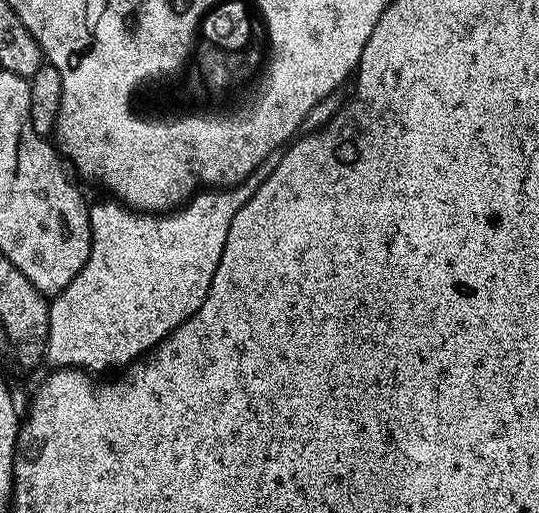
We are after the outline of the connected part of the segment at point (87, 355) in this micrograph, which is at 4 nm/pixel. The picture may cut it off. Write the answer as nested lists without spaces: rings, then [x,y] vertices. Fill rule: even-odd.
[[[246,183],[246,184],[243,184],[243,185],[242,185],[242,186],[241,186],[241,189],[239,189],[239,188],[236,188],[236,187],[234,187],[234,188],[231,188],[231,189],[230,189],[230,190],[229,190],[229,191],[202,191],[202,192],[199,192],[199,193],[198,193],[198,194],[197,194],[197,197],[196,197],[196,199],[194,199],[194,200],[191,200],[191,201],[190,201],[190,202],[189,202],[189,205],[188,205],[188,207],[182,207],[182,208],[179,208],[179,209],[178,209],[178,210],[177,210],[177,212],[175,212],[175,213],[174,213],[174,214],[173,214],[173,215],[146,215],[146,216],[143,216],[143,217],[142,217],[142,218],[141,218],[141,219],[142,219],[142,220],[143,220],[143,221],[142,221],[142,225],[138,225],[138,226],[136,226],[136,227],[135,227],[135,229],[134,229],[134,217],[135,217],[135,214],[134,214],[134,213],[133,213],[133,212],[131,212],[131,210],[130,210],[130,209],[129,209],[129,208],[126,208],[126,207],[119,207],[119,206],[118,206],[118,205],[117,205],[117,204],[114,204],[114,205],[115,205],[115,206],[114,206],[114,205],[98,205],[98,206],[96,206],[96,207],[95,207],[95,206],[93,206],[93,208],[91,208],[91,209],[90,209],[90,223],[91,223],[91,226],[92,226],[92,248],[91,248],[91,251],[90,251],[90,254],[89,254],[89,255],[88,255],[88,259],[87,259],[87,260],[86,260],[86,262],[85,262],[85,263],[84,263],[84,267],[83,267],[83,268],[82,268],[82,270],[81,270],[81,271],[80,271],[80,275],[76,275],[76,279],[74,279],[74,280],[73,280],[73,281],[72,281],[72,283],[71,283],[71,284],[70,284],[70,286],[68,286],[68,288],[67,288],[67,289],[65,289],[65,290],[64,290],[64,291],[63,291],[63,293],[60,293],[60,294],[57,294],[57,296],[55,296],[55,297],[54,297],[54,298],[53,298],[53,300],[51,300],[51,301],[50,301],[50,302],[49,302],[49,307],[50,307],[50,331],[51,331],[51,334],[54,334],[54,336],[51,336],[51,338],[50,338],[50,340],[49,340],[49,342],[48,342],[48,349],[49,349],[49,352],[50,352],[50,353],[51,353],[51,354],[52,354],[52,357],[53,357],[53,353],[54,353],[54,357],[55,357],[55,359],[56,359],[56,360],[58,360],[58,361],[78,361],[78,365],[79,365],[79,366],[77,366],[77,368],[78,368],[78,369],[79,369],[79,370],[82,370],[82,371],[89,371],[89,372],[90,372],[90,373],[91,373],[91,374],[94,374],[94,373],[102,373],[102,372],[104,372],[104,371],[105,371],[105,369],[110,369],[110,368],[112,368],[112,367],[113,367],[113,365],[122,365],[122,364],[124,364],[124,363],[125,363],[125,361],[126,361],[126,357],[127,357],[127,359],[128,359],[128,360],[130,360],[130,361],[134,361],[134,360],[136,360],[136,359],[137,359],[137,357],[138,357],[138,356],[140,356],[140,357],[139,357],[139,358],[141,358],[141,357],[142,357],[142,356],[143,356],[143,355],[146,355],[146,354],[149,354],[149,353],[150,353],[150,352],[151,352],[151,350],[153,350],[153,349],[154,349],[154,348],[155,348],[155,347],[157,347],[157,346],[159,346],[159,345],[161,345],[161,344],[162,344],[162,342],[163,342],[163,341],[165,341],[165,340],[166,340],[166,338],[167,338],[167,337],[169,337],[169,336],[171,336],[171,334],[173,334],[173,332],[174,332],[174,330],[175,330],[175,329],[177,329],[177,328],[178,328],[178,327],[179,327],[179,326],[181,326],[181,325],[183,325],[183,324],[185,324],[185,322],[186,322],[186,321],[188,321],[188,320],[190,320],[190,318],[191,318],[191,317],[193,317],[193,316],[194,316],[194,314],[195,314],[195,313],[197,313],[197,312],[198,312],[198,307],[199,307],[199,305],[203,305],[203,304],[204,304],[204,303],[205,303],[205,302],[206,302],[206,296],[207,296],[207,295],[208,295],[208,291],[209,291],[209,289],[210,289],[210,284],[211,284],[211,283],[212,283],[212,279],[213,279],[213,278],[214,278],[214,276],[215,276],[215,275],[216,275],[216,265],[218,265],[218,264],[219,264],[219,263],[220,263],[220,255],[221,255],[221,254],[222,254],[222,243],[223,243],[223,242],[224,242],[224,241],[226,241],[226,240],[227,240],[227,239],[228,239],[228,227],[232,227],[232,221],[233,221],[233,217],[234,217],[234,216],[235,216],[235,215],[236,215],[236,213],[237,213],[237,212],[238,212],[238,211],[239,211],[239,209],[240,209],[240,208],[242,208],[242,207],[244,207],[244,205],[245,205],[245,203],[246,203],[246,202],[248,202],[248,200],[250,200],[250,198],[251,198],[251,197],[253,197],[253,195],[254,195],[254,193],[255,193],[255,190],[256,190],[256,189],[255,189],[255,186],[254,186],[254,185],[252,185],[252,186],[250,186],[250,183]],[[110,337],[138,337],[138,338],[136,338],[136,339],[135,339],[135,341],[134,341],[134,345],[130,345],[130,346],[128,346],[128,347],[127,347],[127,349],[126,349],[126,357],[125,357],[125,355],[124,355],[124,354],[122,354],[122,353],[118,353],[118,349],[117,349],[117,347],[116,347],[116,346],[114,346],[114,345],[110,345]]]

